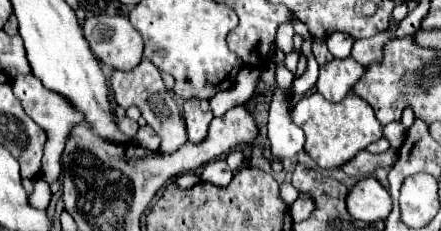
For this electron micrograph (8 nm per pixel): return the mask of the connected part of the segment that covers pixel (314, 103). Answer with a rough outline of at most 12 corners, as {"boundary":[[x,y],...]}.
{"boundary":[[349,94],[303,96],[291,120],[319,168],[339,168],[383,134]]}

